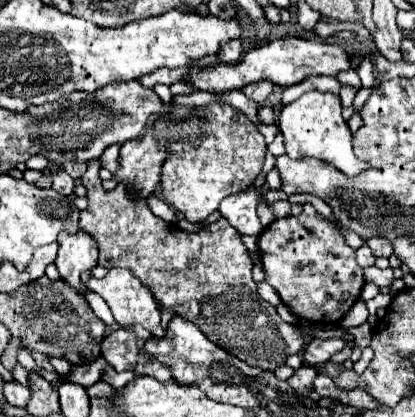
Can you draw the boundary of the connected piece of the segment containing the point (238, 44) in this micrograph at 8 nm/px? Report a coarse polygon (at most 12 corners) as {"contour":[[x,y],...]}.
{"contour":[[240,39],[220,45],[218,59],[236,63],[242,55]]}

